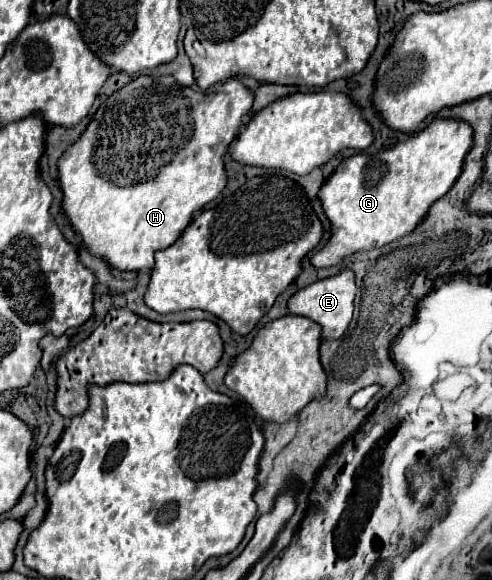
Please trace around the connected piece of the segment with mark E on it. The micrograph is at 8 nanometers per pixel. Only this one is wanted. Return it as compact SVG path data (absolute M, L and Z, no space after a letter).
M345 269L335 277L327 277L321 281L315 281L303 289L299 289L291 299L289 299L289 311L293 315L303 315L313 319L323 327L323 339L339 339L351 319L353 319L353 295L355 295L355 285L353 285L353 271Z

